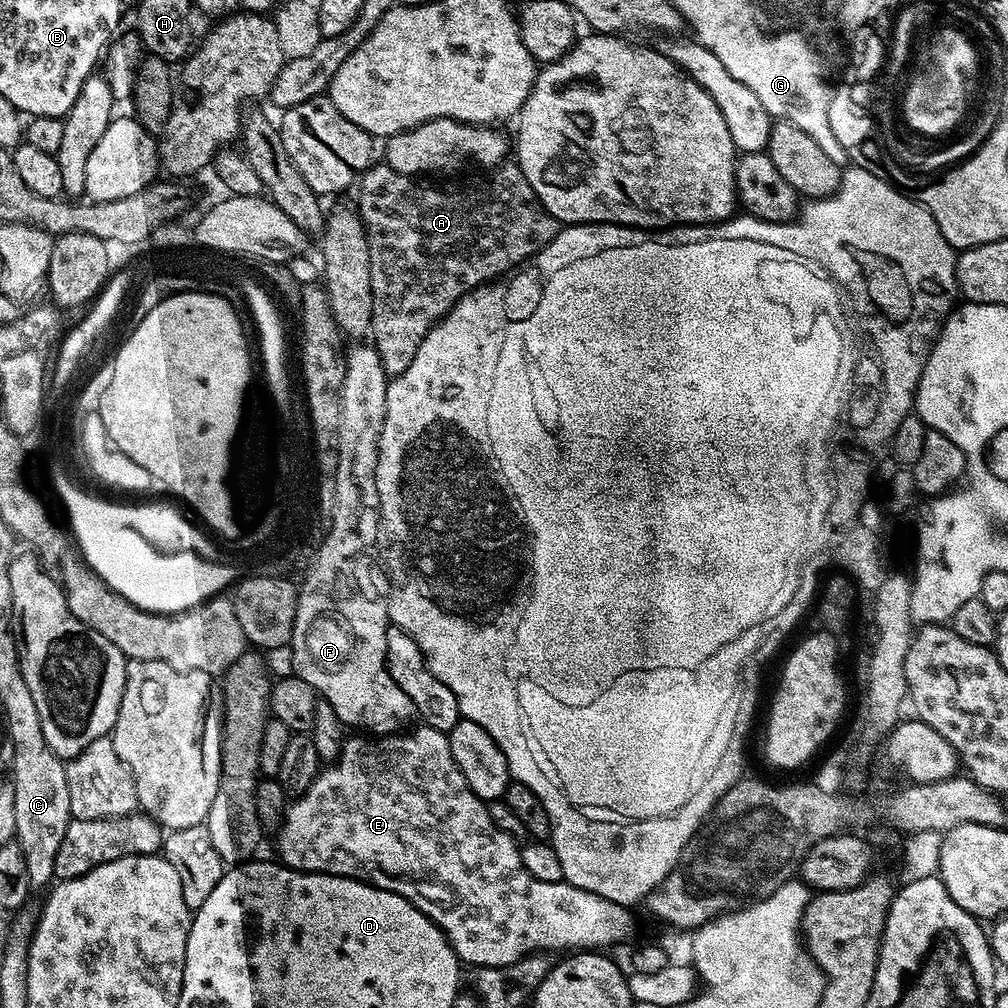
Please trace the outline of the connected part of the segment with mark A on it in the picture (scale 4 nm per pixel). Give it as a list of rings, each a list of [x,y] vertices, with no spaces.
[[[376,162],[359,181],[358,211],[368,235],[370,286],[373,287],[370,340],[382,358],[384,373],[390,378],[400,376],[414,362],[414,354],[418,354],[418,346],[422,346],[426,334],[462,297],[475,288],[507,277],[537,256],[557,234],[558,222],[542,206],[519,164],[501,162],[487,174],[481,184],[465,192],[460,188],[447,192],[444,188],[419,184],[419,179],[399,173],[388,163]]]

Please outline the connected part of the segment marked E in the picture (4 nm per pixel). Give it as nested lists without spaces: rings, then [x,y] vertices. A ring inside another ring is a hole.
[[[427,726],[413,727],[403,734],[380,734],[373,738],[368,734],[352,734],[344,741],[340,749],[340,757],[321,771],[310,787],[295,797],[296,800],[287,805],[286,811],[278,825],[280,831],[280,856],[287,867],[298,872],[323,872],[325,876],[346,876],[350,880],[362,880],[387,892],[406,898],[426,918],[433,920],[444,932],[448,945],[456,951],[465,965],[477,968],[507,969],[508,964],[516,964],[523,956],[531,952],[564,952],[569,950],[608,950],[611,944],[624,944],[636,932],[636,920],[632,917],[631,907],[610,902],[607,895],[599,896],[596,890],[587,892],[575,884],[558,880],[539,880],[526,870],[520,857],[517,841],[511,840],[494,822],[488,813],[488,804],[470,790],[462,770],[454,762],[454,754],[450,754],[450,742],[445,733]]]

